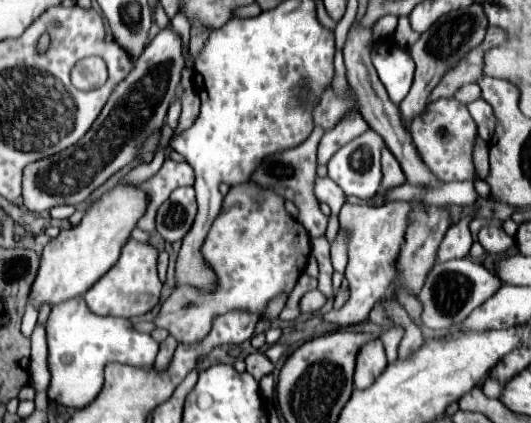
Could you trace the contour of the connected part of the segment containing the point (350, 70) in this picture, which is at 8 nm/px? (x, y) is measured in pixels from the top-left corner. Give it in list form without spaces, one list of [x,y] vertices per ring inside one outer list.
[[[351,28],[349,36],[347,36],[347,44],[343,48],[343,58],[345,58],[345,66],[347,66],[347,80],[351,86],[351,92],[355,94],[357,100],[357,110],[361,112],[363,120],[369,124],[369,128],[377,130],[377,134],[385,140],[387,148],[393,152],[393,156],[399,160],[407,182],[415,184],[415,186],[423,186],[423,188],[433,188],[439,184],[439,180],[427,170],[427,166],[423,166],[423,160],[417,156],[417,150],[411,142],[409,132],[403,128],[401,116],[399,116],[399,108],[389,100],[385,86],[381,84],[381,80],[377,78],[377,72],[371,64],[369,58],[371,52],[371,30],[367,28]]]

